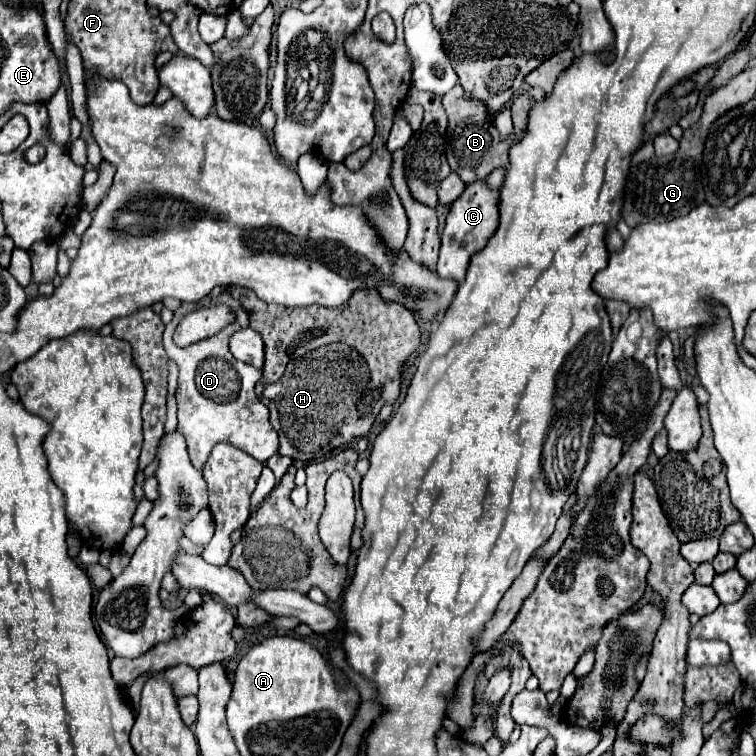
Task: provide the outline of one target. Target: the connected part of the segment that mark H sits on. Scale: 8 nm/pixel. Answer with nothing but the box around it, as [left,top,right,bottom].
[231,288,421,462]

